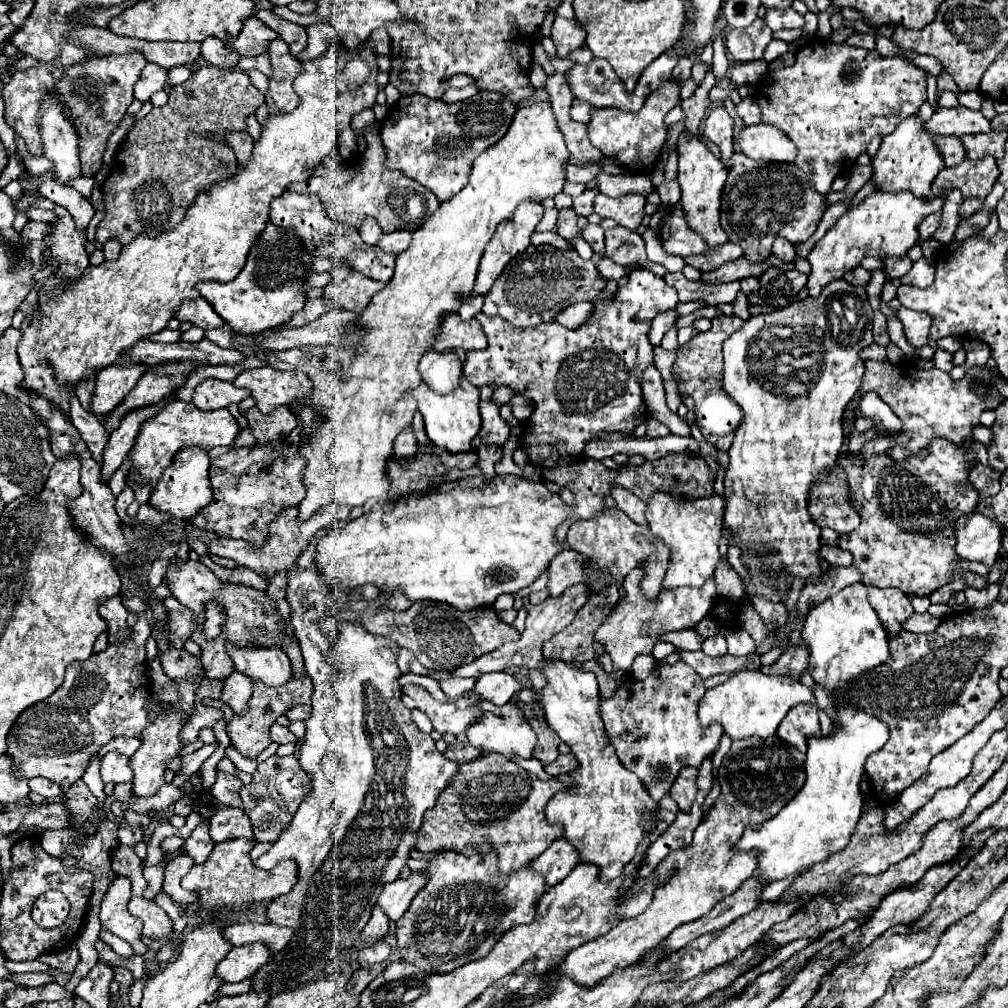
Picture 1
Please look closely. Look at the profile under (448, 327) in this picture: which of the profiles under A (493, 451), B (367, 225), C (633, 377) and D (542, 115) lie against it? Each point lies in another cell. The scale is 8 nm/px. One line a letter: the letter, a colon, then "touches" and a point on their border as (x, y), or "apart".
A: apart
B: apart
C: touches (484, 335)
D: touches (439, 326)

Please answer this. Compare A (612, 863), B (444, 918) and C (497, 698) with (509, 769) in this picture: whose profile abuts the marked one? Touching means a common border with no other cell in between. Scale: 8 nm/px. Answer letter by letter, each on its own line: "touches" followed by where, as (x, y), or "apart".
A: touches (545, 811)
B: touches (484, 854)
C: apart

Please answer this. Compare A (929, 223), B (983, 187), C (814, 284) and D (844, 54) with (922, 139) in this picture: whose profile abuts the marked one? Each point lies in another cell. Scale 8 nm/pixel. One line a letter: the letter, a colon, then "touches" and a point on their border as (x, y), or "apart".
A: apart
B: touches (934, 180)
C: touches (903, 191)
D: touches (898, 124)

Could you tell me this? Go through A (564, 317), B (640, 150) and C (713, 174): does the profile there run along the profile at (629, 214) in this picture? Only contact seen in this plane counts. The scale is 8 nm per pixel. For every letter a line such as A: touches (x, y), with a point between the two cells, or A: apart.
A: apart
B: apart
C: apart

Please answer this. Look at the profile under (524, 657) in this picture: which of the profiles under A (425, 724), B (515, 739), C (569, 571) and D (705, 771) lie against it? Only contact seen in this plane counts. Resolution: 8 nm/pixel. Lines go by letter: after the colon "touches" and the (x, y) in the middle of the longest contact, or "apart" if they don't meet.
A: apart
B: apart
C: touches (568, 587)
D: apart

